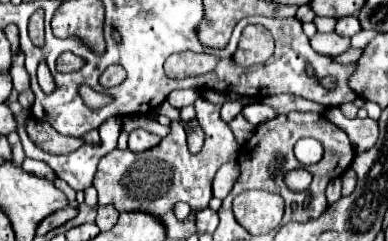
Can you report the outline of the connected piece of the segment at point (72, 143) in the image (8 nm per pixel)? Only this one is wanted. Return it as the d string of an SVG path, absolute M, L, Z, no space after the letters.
M30 119L26 123L26 131L28 131L28 137L34 141L34 145L48 153L68 153L84 145L82 139L58 135L58 131L54 131L46 121Z

